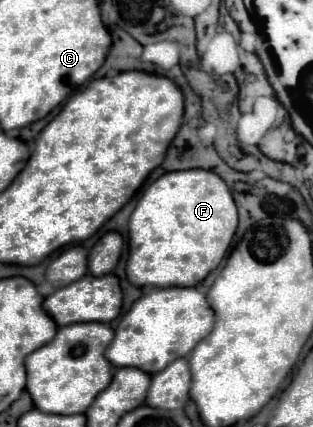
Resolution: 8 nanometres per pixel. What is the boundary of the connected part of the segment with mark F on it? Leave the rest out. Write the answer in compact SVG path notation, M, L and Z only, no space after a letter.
M188 169L188 171L172 171L158 177L154 183L146 187L142 193L128 229L128 247L130 257L126 265L126 273L130 283L136 287L194 287L198 285L210 271L214 271L220 261L226 257L232 237L238 227L238 209L232 199L232 193L222 177L206 169Z

